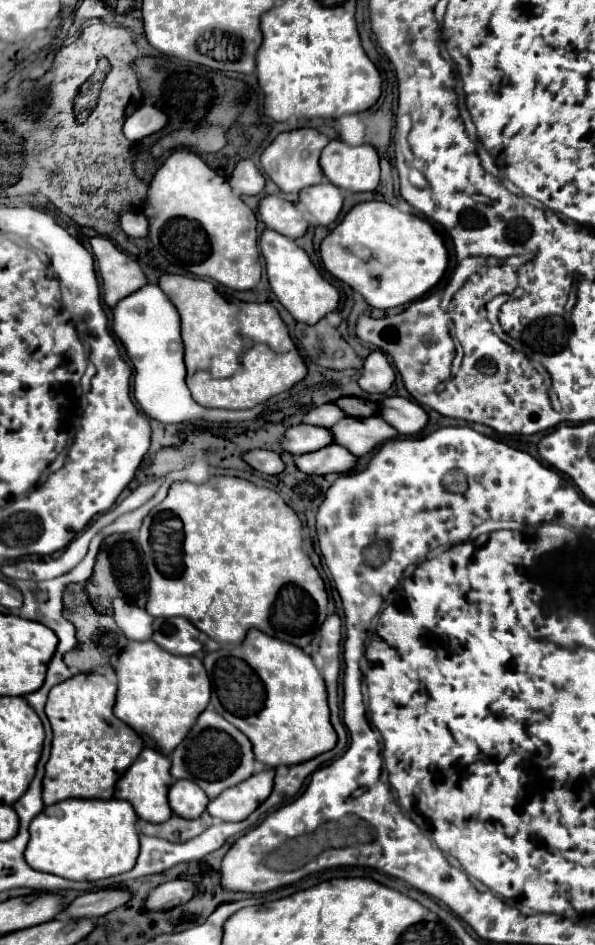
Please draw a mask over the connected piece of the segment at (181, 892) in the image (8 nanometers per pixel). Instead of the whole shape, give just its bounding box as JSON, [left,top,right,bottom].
[144,881,196,911]

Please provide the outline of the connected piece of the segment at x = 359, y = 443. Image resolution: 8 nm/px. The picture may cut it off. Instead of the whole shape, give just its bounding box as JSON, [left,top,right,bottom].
[330,417,398,457]

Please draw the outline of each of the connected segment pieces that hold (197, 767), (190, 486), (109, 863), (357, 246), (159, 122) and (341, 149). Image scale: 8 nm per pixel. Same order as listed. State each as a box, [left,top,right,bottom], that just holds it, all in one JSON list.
[[170,709,254,799],[138,477,328,649],[24,799,138,881],[320,201,448,309],[124,105,168,141],[320,141,380,191]]

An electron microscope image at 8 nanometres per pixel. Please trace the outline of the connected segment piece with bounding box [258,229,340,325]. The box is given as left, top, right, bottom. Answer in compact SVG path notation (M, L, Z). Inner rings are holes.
M264 229L260 237L260 251L266 259L266 275L270 289L274 291L276 299L290 311L290 315L296 321L314 325L318 323L326 313L334 311L340 301L340 293L336 291L334 285L330 285L310 263L310 257L300 249L292 239L280 235L274 229Z

